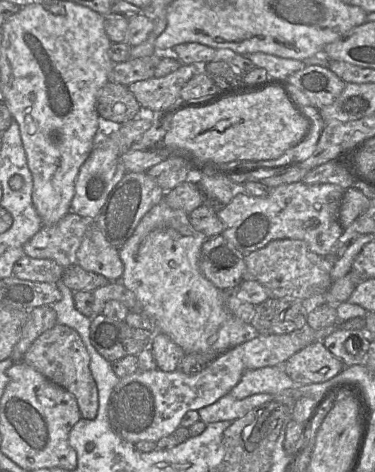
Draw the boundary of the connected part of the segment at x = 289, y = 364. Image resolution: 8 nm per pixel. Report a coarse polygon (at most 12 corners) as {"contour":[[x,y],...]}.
{"contour":[[315,341],[283,367],[296,385],[330,380],[345,365]]}

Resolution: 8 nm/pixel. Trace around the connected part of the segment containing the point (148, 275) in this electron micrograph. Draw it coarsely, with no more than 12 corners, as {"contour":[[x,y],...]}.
{"contour":[[162,200],[119,281],[185,353],[259,333],[200,272],[206,239]]}

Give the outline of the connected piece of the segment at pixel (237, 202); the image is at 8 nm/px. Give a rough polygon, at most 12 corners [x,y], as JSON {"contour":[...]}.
{"contour":[[345,189],[238,192],[217,215],[244,256],[277,239],[326,257]]}

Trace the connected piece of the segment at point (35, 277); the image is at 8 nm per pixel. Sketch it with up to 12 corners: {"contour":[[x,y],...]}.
{"contour":[[23,256],[12,273],[57,284],[64,268],[51,259]]}

